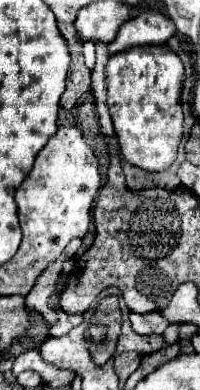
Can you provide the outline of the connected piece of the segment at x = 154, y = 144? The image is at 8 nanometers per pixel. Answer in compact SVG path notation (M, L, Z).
M166 44L132 46L110 56L106 64L106 104L120 152L130 164L150 172L162 172L176 160L184 126L180 104L182 82L184 64Z

